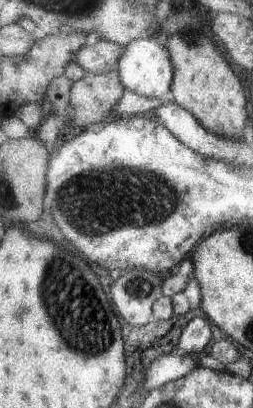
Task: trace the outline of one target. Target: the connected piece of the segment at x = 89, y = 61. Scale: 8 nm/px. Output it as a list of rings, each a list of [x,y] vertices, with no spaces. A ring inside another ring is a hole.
[[[101,39],[94,45],[84,47],[77,53],[78,63],[84,67],[85,73],[102,75],[118,67],[125,46],[118,42]]]

